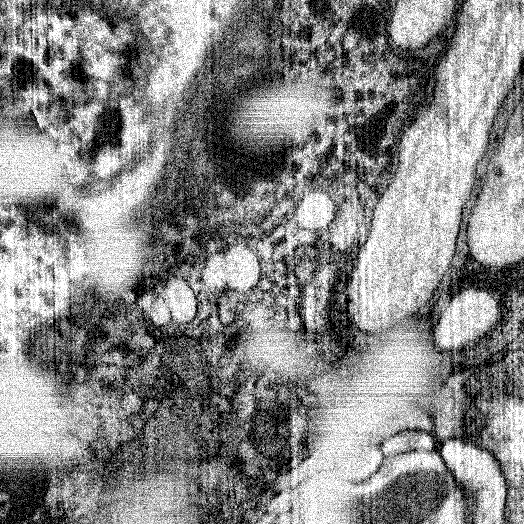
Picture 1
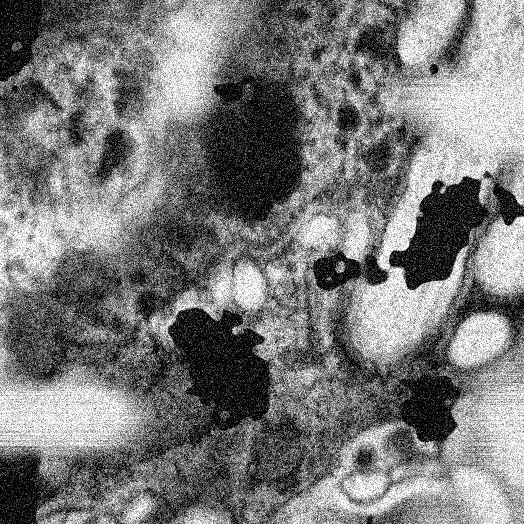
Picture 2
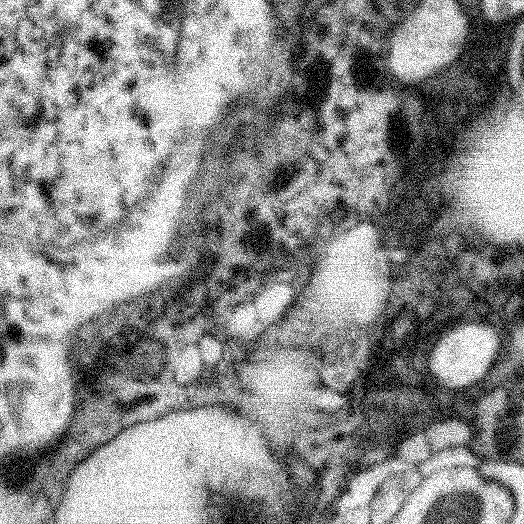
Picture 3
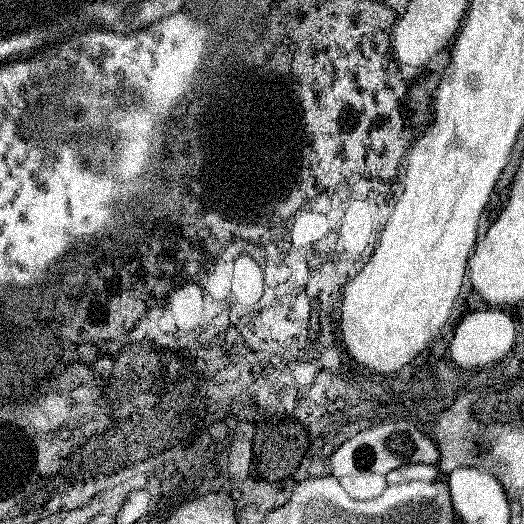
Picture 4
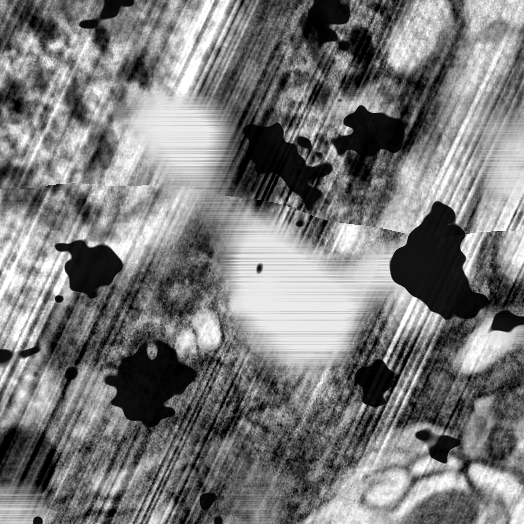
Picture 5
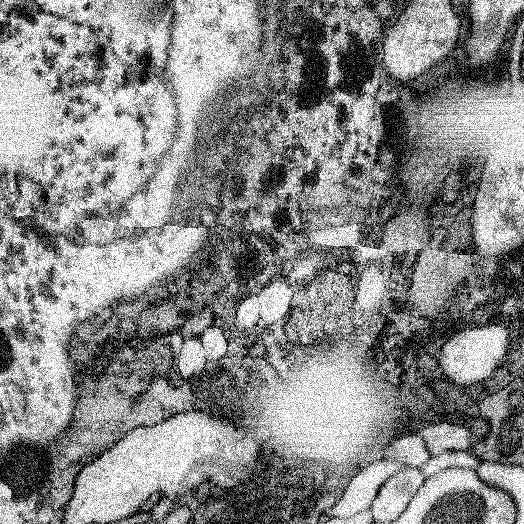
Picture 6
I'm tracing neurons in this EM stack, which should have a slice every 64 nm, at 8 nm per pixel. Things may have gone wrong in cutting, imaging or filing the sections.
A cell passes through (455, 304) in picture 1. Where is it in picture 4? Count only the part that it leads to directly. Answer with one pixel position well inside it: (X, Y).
(484, 337)

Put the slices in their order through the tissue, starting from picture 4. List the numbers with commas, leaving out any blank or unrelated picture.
4, 2, 1, 5, 6, 3

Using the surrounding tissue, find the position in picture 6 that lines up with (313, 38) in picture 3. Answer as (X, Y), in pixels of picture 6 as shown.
(309, 37)

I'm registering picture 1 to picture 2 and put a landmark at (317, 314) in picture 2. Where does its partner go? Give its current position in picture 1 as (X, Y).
(308, 292)

